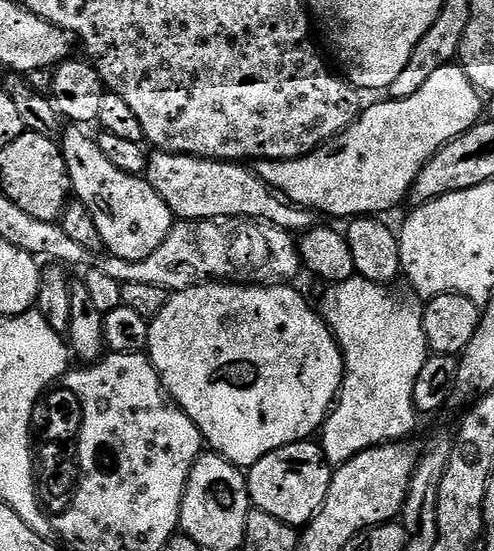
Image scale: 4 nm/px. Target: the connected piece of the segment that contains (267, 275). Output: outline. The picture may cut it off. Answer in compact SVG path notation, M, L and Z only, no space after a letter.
M201 218L180 220L172 231L142 260L100 256L95 269L122 284L158 284L169 292L185 290L215 280L233 284L288 284L302 270L298 242L289 231L250 218Z

